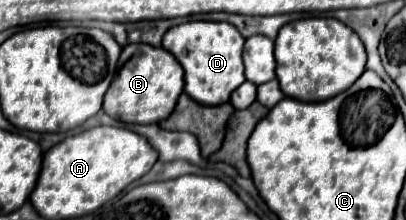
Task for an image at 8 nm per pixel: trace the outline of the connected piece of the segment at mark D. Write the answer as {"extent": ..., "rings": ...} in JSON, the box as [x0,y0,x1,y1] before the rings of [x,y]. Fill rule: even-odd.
{"extent":[163,21,245,105],"rings":[[[187,21],[181,25],[171,27],[165,35],[163,35],[163,49],[167,49],[169,53],[175,55],[175,59],[181,63],[183,71],[185,71],[185,93],[195,99],[197,103],[203,105],[221,105],[227,103],[231,93],[245,83],[245,75],[243,75],[243,35],[231,25],[231,23],[215,23],[215,21]]]}

